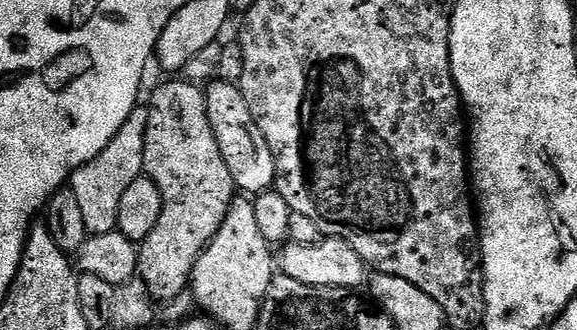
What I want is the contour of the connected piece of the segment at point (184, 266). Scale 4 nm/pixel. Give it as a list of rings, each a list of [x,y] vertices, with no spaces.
[[[186,80],[167,82],[151,94],[151,102],[146,103],[149,112],[149,128],[145,128],[145,160],[143,173],[157,184],[161,192],[161,217],[153,232],[138,243],[139,268],[137,277],[145,284],[156,303],[167,303],[191,284],[191,273],[197,260],[205,252],[207,245],[217,236],[225,212],[229,212],[231,201],[237,197],[233,175],[225,165],[225,156],[217,148],[213,128],[209,124],[209,112],[205,104],[205,90],[202,85]]]

